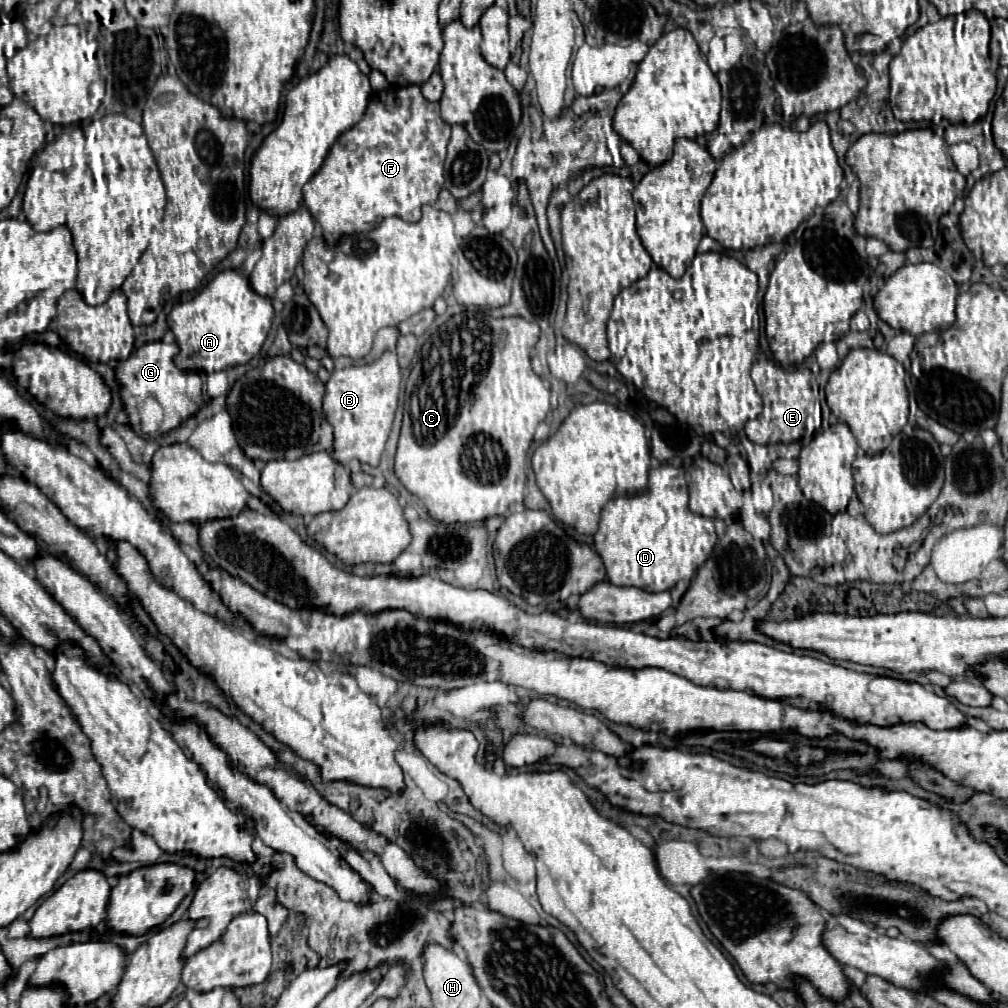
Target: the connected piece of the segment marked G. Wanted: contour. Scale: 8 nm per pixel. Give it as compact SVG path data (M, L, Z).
M148 342L132 352L132 356L116 366L116 378L122 384L122 400L130 416L130 426L138 428L138 406L146 398L156 398L164 408L164 420L160 426L160 434L170 432L178 424L192 418L202 406L210 402L210 396L204 394L204 382L208 378L206 372L188 372L180 370L174 364L174 356L178 354L178 344L166 342Z

